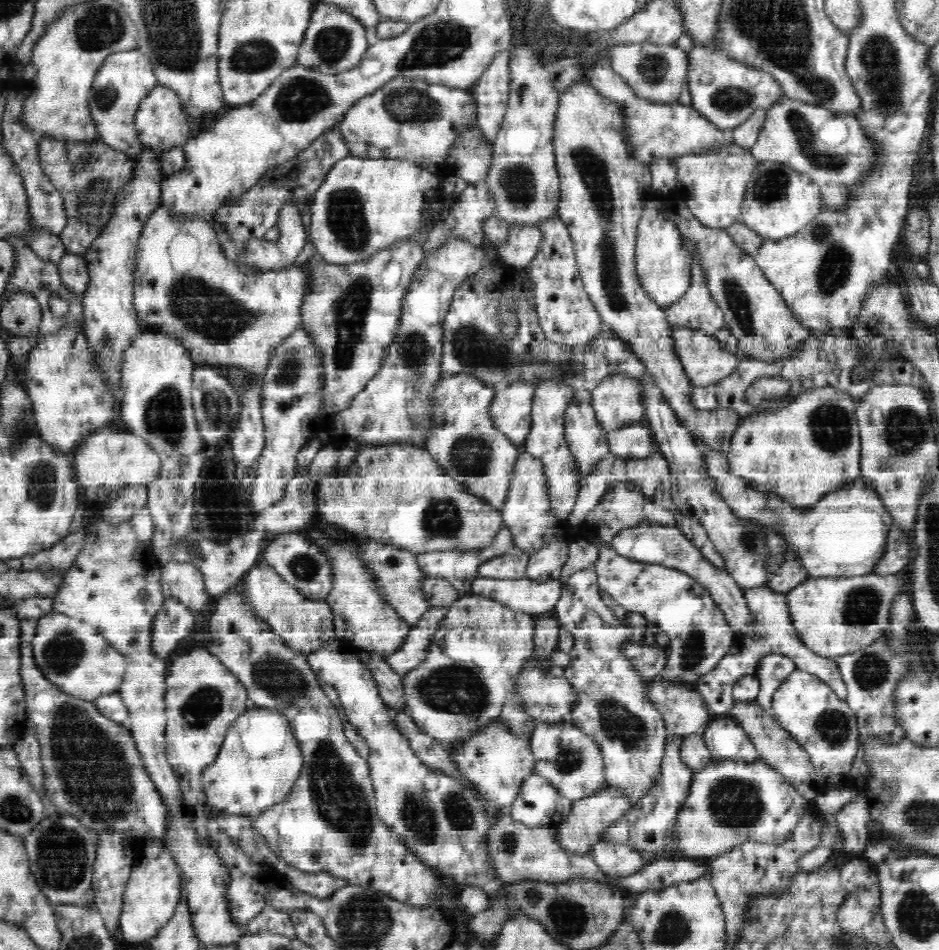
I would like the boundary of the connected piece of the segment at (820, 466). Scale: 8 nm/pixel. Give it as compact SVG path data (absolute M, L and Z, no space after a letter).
M832 386L816 387L800 394L787 406L775 410L754 410L749 417L740 420L733 433L727 453L728 468L745 480L749 488L771 494L777 502L796 507L800 511L823 500L824 496L850 488L855 478L860 478L861 446L859 427L854 406L859 400L848 398L846 393Z

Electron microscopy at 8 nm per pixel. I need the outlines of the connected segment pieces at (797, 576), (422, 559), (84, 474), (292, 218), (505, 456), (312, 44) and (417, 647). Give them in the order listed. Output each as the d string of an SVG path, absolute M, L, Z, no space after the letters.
M787 544L784 560L781 561L776 574L767 582L767 586L777 593L787 593L809 578L807 569L803 567L798 553L795 552L794 547Z
M502 524L500 532L494 536L492 544L482 550L448 550L448 552L424 552L416 555L420 570L426 575L442 577L459 592L459 596L471 594L471 583L478 577L478 567L494 554L513 547L511 532Z
M100 430L78 444L72 452L75 480L82 488L80 501L98 503L122 486L150 485L159 477L162 457L142 437L128 432Z
M286 202L280 210L278 241L250 239L245 249L237 256L239 266L259 268L263 272L286 269L294 264L298 253L306 242L306 230L297 204Z
M472 374L442 377L430 394L432 412L426 412L426 418L432 424L432 434L426 444L432 458L448 476L464 485L468 493L501 511L509 496L514 464L522 451L492 425L490 408L496 391L497 388L484 385Z
M316 2L311 24L299 48L298 64L326 75L335 75L360 64L368 48L366 28L356 21L356 17L344 12L336 4Z
M430 607L418 623L411 625L410 632L398 650L385 656L385 661L396 674L413 671L427 657L429 646L439 624L444 620L448 607Z

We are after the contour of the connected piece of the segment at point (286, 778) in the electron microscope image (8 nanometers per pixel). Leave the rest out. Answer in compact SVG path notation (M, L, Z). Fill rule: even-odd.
M234 722L226 731L216 760L204 768L202 788L206 795L205 804L224 813L256 817L268 807L286 800L302 769L303 754L291 728L288 728L288 740L282 750L264 758L248 758Z

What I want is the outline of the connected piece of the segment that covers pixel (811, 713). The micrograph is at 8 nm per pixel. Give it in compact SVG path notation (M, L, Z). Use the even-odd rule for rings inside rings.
M794 669L794 672L776 689L772 699L771 713L787 730L794 740L803 745L804 752L808 753L811 763L816 768L816 774L820 778L823 788L840 788L844 778L851 769L851 764L856 758L859 749L859 728L855 712L845 699L841 699L824 681L818 676Z

